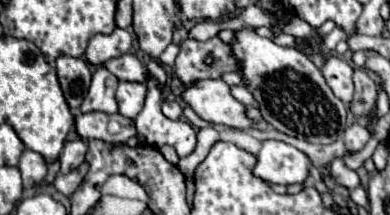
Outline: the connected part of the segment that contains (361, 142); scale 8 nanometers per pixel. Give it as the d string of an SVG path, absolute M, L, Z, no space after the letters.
M354 121L354 123L346 129L346 133L344 133L344 145L346 145L348 151L358 151L358 149L362 149L368 139L370 139L368 129L366 129L362 123L358 123L358 121Z

